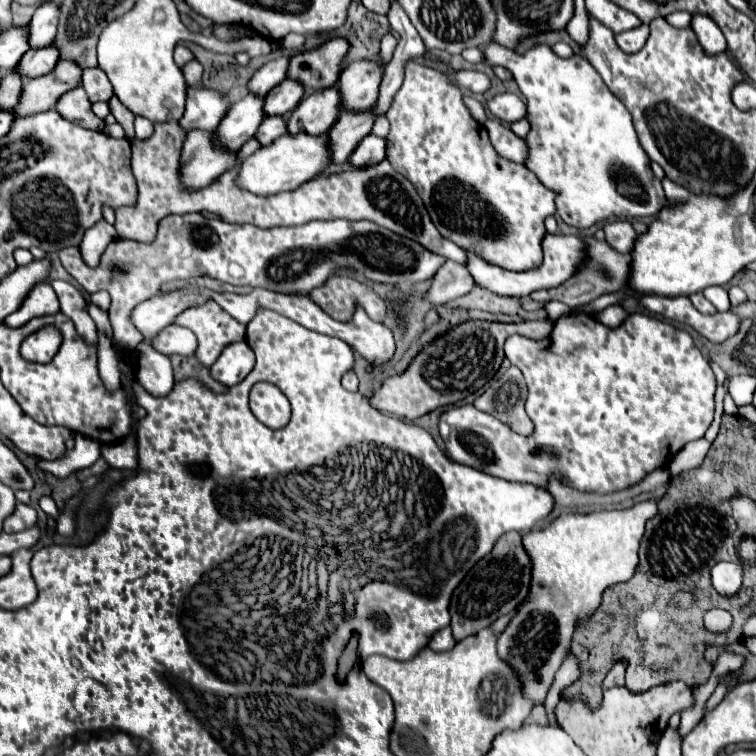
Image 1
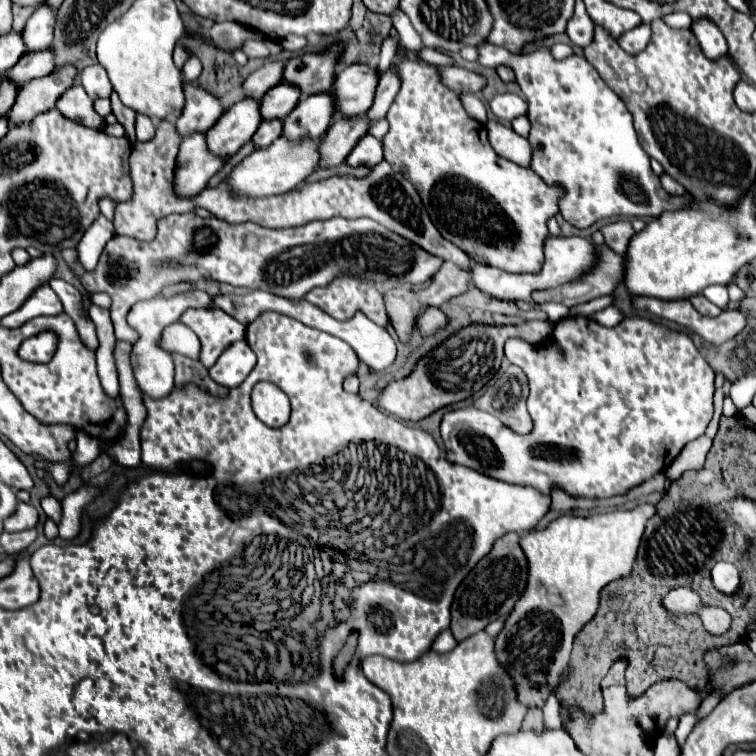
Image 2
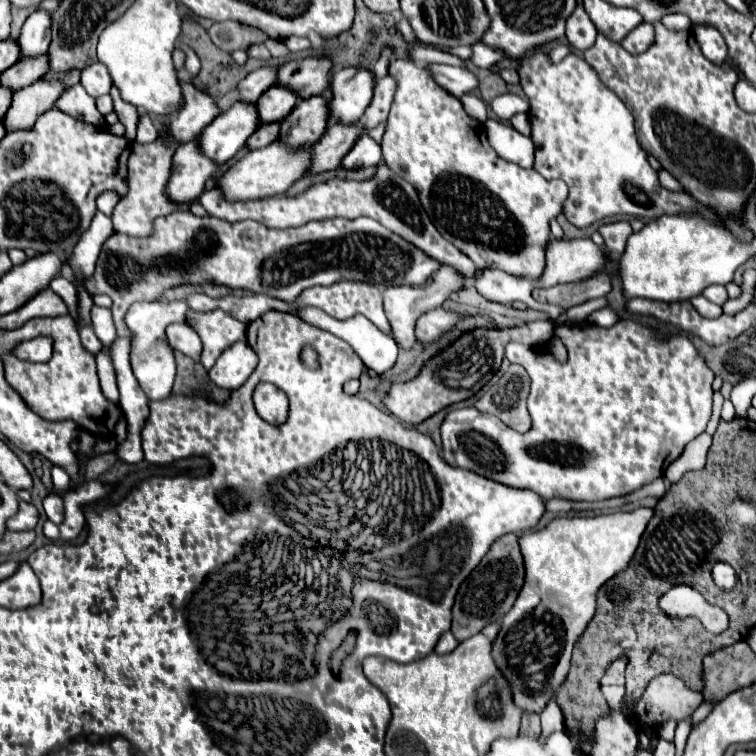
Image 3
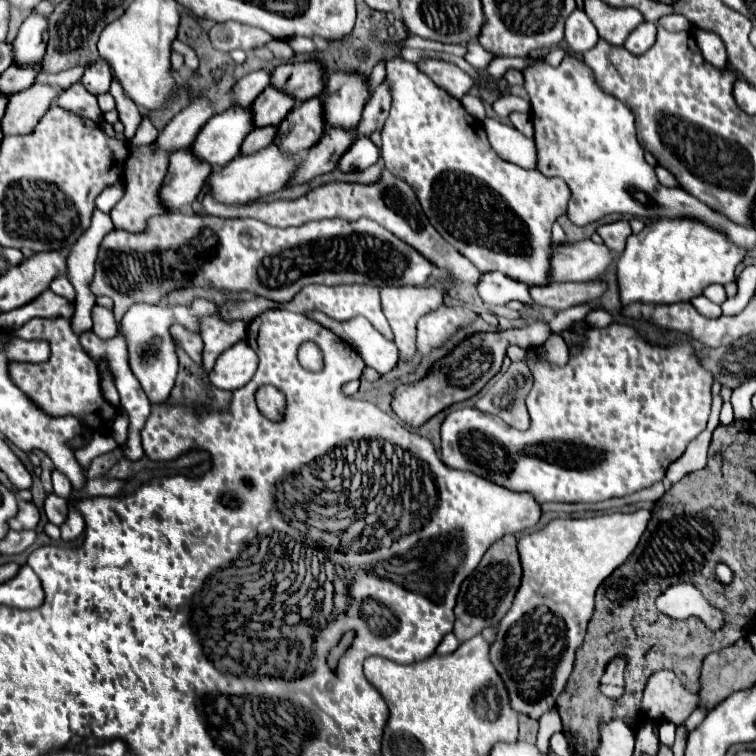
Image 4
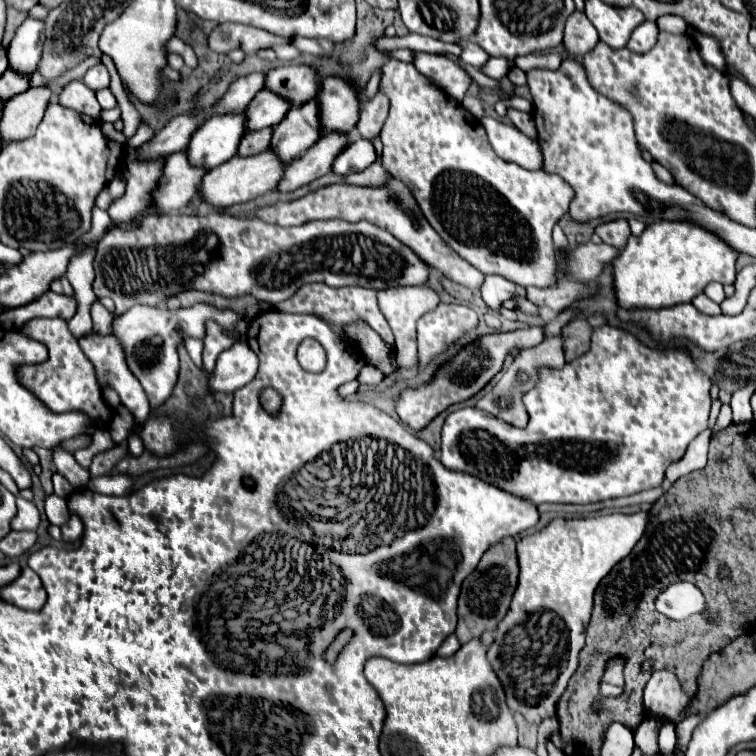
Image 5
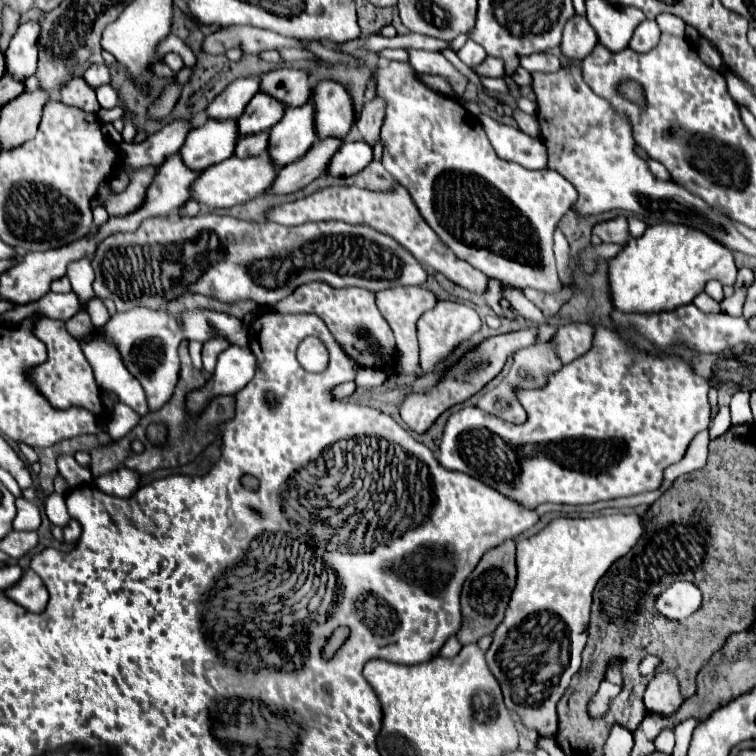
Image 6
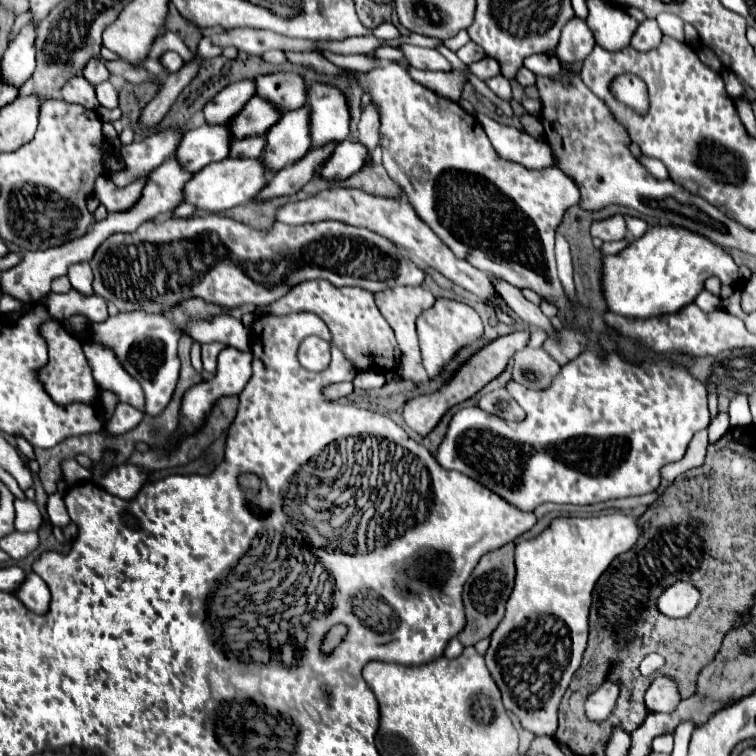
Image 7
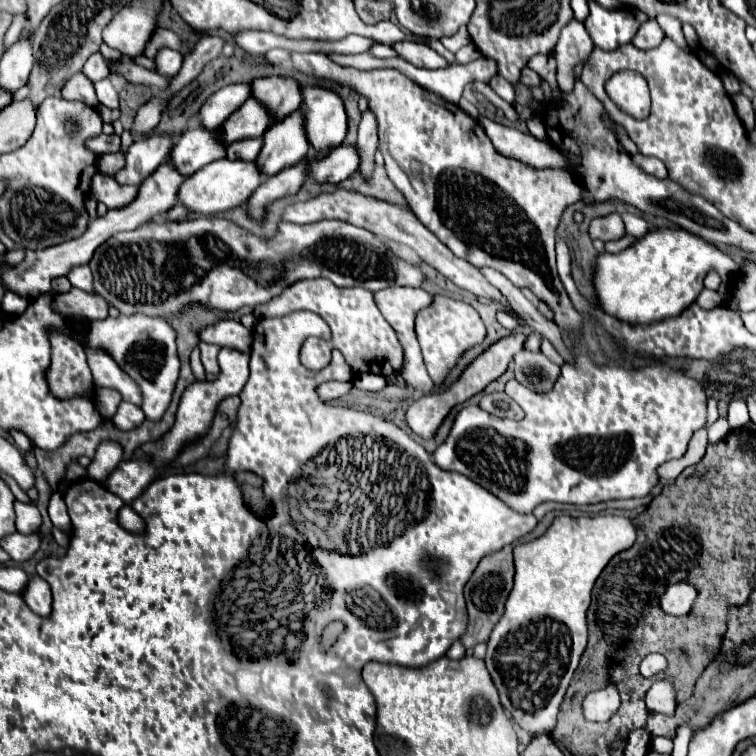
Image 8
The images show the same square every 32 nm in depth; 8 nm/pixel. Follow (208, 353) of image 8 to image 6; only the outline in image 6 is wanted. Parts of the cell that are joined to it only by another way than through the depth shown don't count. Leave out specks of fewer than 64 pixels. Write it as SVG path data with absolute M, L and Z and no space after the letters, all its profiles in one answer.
M208 340L204 342L204 348L202 348L202 364L203 370L212 374L216 368L216 362L218 354L222 350L226 350L230 344L226 340Z

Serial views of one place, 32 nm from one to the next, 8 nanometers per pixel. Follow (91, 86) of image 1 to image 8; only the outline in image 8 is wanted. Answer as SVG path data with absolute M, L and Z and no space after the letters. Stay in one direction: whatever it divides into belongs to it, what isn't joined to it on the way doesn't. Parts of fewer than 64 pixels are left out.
M94 52L94 54L86 60L86 64L84 64L82 72L84 72L92 82L96 82L96 80L102 80L102 78L110 76L108 62L106 62L106 58L104 58L100 52Z

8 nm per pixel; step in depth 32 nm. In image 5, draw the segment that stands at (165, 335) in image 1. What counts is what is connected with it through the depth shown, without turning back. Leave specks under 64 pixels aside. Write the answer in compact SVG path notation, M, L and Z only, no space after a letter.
M184 338L184 346L192 358L192 362L202 368L202 340L196 340L196 338Z

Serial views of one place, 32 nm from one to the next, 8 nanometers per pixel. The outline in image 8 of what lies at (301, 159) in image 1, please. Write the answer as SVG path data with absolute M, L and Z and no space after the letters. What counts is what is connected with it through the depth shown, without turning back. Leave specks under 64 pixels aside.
M222 158L206 164L204 168L200 168L198 172L194 172L184 180L178 190L178 202L184 208L188 208L188 212L194 212L194 214L204 214L204 216L220 214L230 208L246 204L248 196L256 190L260 180L264 180L264 176L258 172L254 162Z

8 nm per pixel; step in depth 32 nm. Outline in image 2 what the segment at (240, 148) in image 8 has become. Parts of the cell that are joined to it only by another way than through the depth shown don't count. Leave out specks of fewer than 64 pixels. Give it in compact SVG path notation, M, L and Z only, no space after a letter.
M264 120L256 134L252 136L252 142L256 148L264 148L272 144L282 134L282 122L280 120Z

